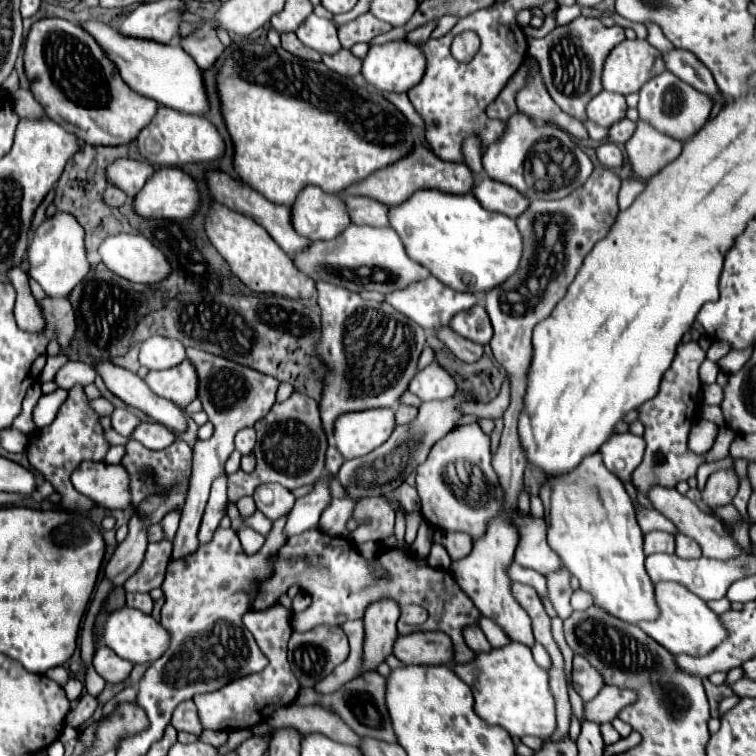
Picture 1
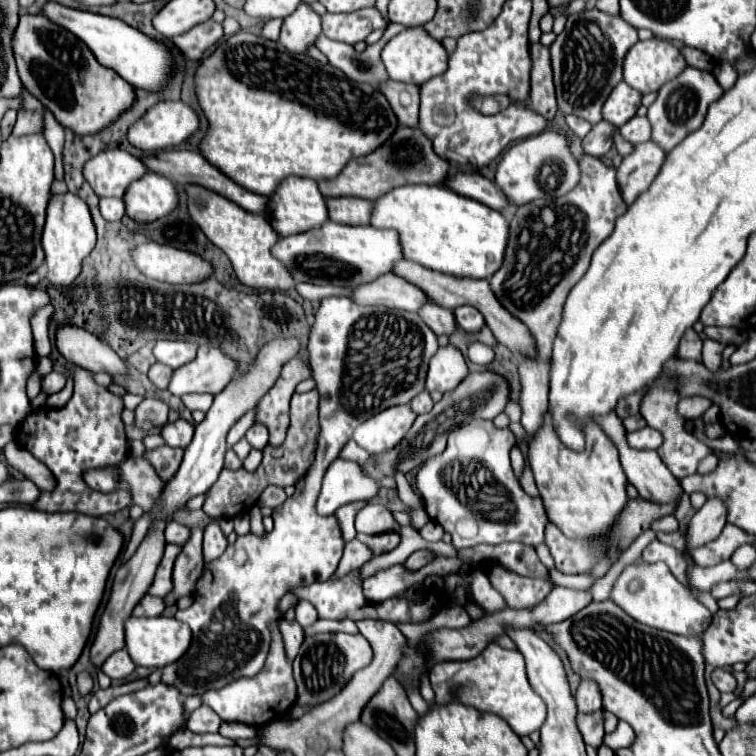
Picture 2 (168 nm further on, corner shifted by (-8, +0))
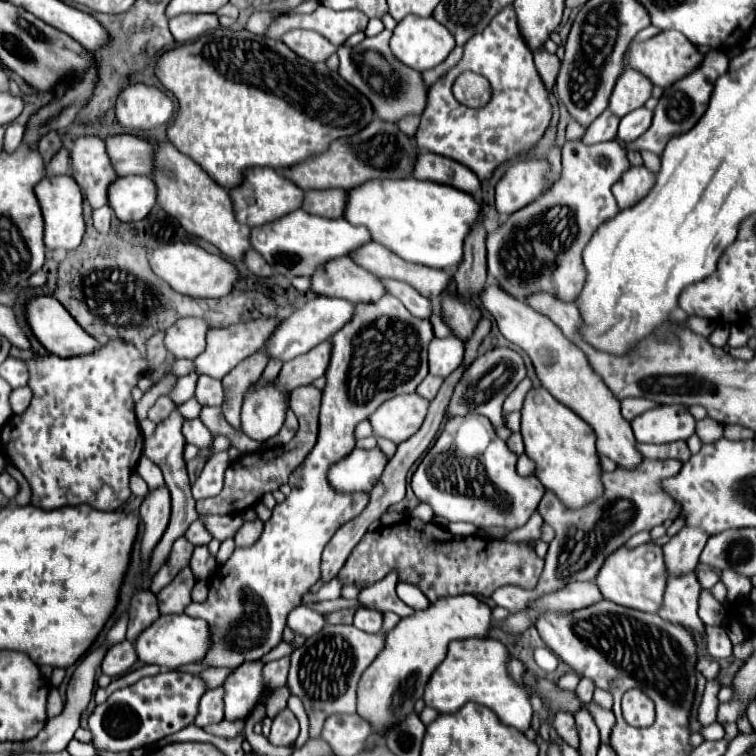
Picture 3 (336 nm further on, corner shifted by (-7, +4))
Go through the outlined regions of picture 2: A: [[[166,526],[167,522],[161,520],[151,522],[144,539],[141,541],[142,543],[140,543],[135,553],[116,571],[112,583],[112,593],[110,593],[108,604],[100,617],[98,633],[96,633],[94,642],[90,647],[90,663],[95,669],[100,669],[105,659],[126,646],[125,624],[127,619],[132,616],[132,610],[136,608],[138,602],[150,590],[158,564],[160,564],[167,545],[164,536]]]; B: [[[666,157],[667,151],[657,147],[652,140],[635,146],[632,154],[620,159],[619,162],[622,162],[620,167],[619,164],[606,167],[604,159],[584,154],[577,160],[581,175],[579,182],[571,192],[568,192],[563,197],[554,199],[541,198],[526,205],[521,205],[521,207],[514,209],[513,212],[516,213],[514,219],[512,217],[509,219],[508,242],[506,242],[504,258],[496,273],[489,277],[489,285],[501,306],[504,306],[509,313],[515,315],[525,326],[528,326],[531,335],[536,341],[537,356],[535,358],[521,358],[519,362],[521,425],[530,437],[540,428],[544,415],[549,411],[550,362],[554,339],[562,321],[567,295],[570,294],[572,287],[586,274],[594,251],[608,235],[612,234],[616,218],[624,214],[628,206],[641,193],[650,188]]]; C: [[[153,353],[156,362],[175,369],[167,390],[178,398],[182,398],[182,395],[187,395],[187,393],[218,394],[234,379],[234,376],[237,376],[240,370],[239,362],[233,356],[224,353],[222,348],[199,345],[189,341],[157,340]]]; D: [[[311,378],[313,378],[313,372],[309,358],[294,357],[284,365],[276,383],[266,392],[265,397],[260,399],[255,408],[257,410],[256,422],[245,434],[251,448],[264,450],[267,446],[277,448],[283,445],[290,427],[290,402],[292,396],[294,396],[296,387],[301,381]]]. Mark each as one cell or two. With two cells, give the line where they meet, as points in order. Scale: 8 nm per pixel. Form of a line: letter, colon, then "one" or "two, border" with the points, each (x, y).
A: one
B: two, border (616, 165), (614, 169), (617, 190), (622, 197), (622, 201), (627, 206)
C: two, border (199, 345), (195, 356), (175, 369)
D: two, border (256, 422), (261, 422), (267, 428), (269, 445)

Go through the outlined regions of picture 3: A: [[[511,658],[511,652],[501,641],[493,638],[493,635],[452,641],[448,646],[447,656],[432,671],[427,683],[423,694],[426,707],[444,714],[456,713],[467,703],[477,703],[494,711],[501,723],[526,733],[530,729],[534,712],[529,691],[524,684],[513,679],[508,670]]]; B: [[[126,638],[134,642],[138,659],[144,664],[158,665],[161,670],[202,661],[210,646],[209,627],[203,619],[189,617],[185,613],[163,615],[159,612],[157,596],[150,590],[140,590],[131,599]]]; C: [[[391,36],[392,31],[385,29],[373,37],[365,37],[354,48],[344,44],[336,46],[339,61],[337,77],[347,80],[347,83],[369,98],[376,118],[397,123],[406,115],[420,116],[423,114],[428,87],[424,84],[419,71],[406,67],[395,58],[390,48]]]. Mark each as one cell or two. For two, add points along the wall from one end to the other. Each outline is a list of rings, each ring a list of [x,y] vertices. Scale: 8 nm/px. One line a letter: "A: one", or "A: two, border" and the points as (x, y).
A: one
B: two, border (161, 615), (149, 624), (134, 641)
C: one

